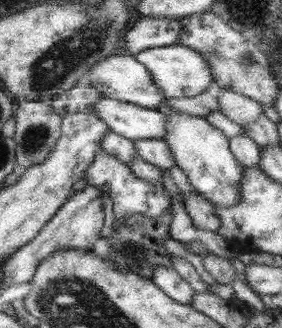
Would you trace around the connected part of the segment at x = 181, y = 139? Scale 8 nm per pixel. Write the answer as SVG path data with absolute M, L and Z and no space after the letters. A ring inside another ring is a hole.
M183 112L165 115L167 126L163 141L173 153L177 165L187 177L198 196L203 197L214 206L235 206L241 194L241 176L244 166L235 160L228 147L228 138L205 120L204 117L193 116Z

